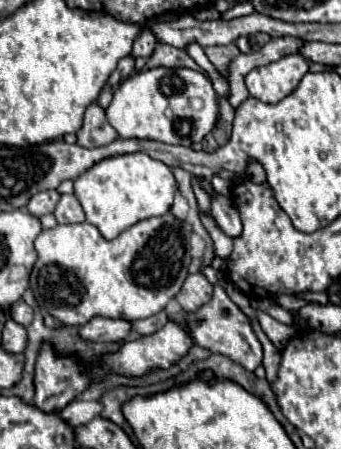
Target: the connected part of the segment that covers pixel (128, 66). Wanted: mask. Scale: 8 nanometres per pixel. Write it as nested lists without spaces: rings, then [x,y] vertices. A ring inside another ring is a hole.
[[[127,55],[127,57],[123,57],[123,59],[119,61],[117,69],[115,69],[115,71],[113,71],[113,75],[109,77],[109,83],[111,83],[111,85],[117,85],[121,79],[129,77],[133,71],[135,71],[135,57]]]

